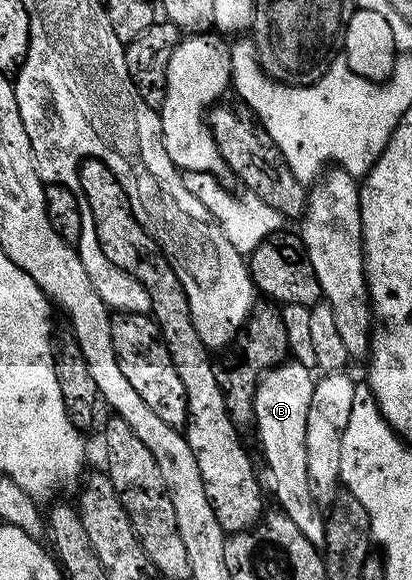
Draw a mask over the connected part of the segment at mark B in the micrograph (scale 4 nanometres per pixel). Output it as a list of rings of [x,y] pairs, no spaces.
[[[294,358],[270,368],[255,385],[253,428],[259,431],[259,444],[267,459],[278,507],[293,518],[297,530],[301,530],[311,544],[319,546],[326,541],[327,525],[324,513],[311,493],[309,462],[305,454],[305,422],[309,422],[309,402],[313,402],[315,381],[312,369],[301,366]]]

